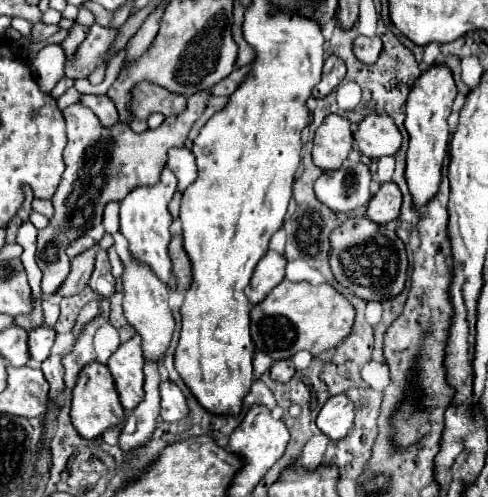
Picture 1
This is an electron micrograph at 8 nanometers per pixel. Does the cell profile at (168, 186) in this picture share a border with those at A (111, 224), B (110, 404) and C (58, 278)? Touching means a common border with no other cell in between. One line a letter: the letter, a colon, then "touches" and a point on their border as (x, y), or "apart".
A: touches (119, 214)
B: apart
C: touches (143, 184)

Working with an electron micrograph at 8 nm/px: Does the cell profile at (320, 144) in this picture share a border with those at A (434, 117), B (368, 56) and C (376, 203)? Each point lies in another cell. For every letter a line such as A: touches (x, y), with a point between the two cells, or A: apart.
A: apart
B: apart
C: apart

